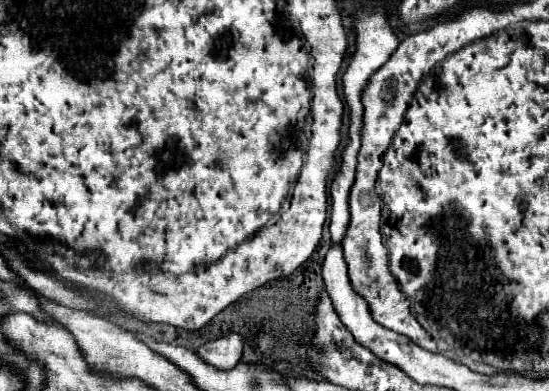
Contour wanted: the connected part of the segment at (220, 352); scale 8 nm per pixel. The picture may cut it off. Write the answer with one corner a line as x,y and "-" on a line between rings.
235,332
217,338
213,342
203,344
197,354
211,366
219,368
219,370
231,370
235,368
235,364
241,360
243,356
243,338

